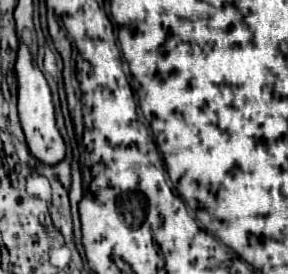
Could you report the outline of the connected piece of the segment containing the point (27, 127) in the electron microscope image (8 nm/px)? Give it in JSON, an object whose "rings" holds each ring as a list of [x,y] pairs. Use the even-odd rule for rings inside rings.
{"rings":[[[24,42],[20,44],[20,58],[16,62],[16,76],[18,76],[18,114],[20,114],[20,124],[26,134],[26,142],[30,152],[44,164],[58,164],[66,156],[66,144],[56,128],[56,114],[54,114],[54,104],[52,104],[52,94],[46,78],[42,76],[42,70],[36,64],[36,56],[32,46],[26,46]]]}

